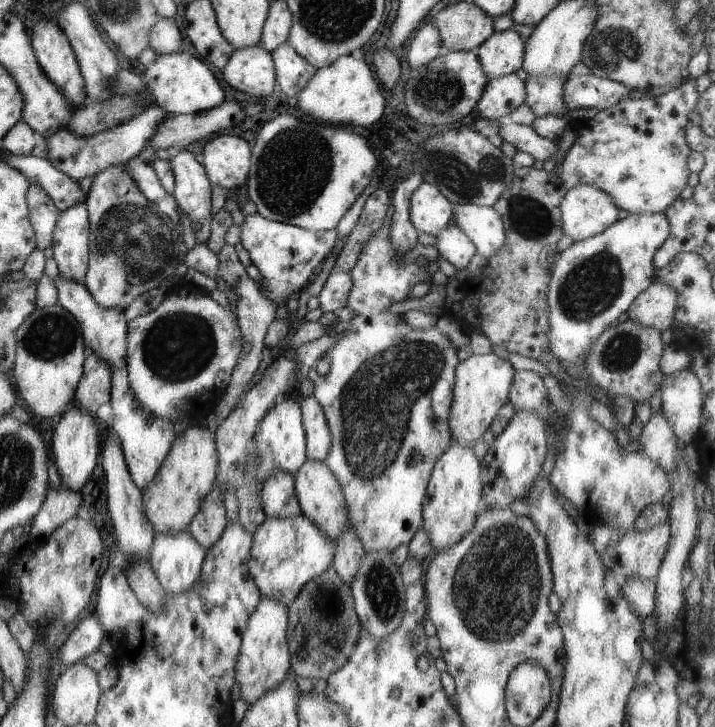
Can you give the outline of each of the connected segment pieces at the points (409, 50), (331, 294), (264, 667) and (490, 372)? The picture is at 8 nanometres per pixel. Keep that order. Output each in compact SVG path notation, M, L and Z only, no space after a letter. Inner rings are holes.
M433 24L421 26L409 46L405 48L405 61L409 64L409 70L425 66L433 58L441 53L439 34Z
M333 269L316 296L318 307L323 313L333 313L337 308L346 306L346 298L352 285L349 273Z
M262 596L246 622L235 661L234 682L239 685L239 696L247 706L274 689L288 674L290 660L285 638L287 621L287 607L275 599Z
M494 353L470 354L457 363L447 417L451 443L472 447L475 440L490 428L492 418L497 414L499 407L508 400L509 383L514 372L509 361L497 357Z

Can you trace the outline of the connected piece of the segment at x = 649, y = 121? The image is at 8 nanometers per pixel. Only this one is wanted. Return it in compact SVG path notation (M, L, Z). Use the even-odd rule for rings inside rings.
M688 79L674 90L642 100L625 98L623 102L617 102L617 106L609 106L582 123L570 123L573 131L574 142L559 164L557 178L563 182L565 189L573 188L577 184L589 184L605 194L609 194L617 207L630 214L657 214L669 208L673 204L681 190L684 189L690 171L687 168L687 158L691 152L685 139L685 126L689 124L687 115L695 109L699 100L699 92L696 90L696 80Z

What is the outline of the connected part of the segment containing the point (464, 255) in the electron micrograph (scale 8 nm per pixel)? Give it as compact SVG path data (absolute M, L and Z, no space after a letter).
M455 225L445 227L435 238L439 256L452 264L455 270L465 268L476 252L473 242Z

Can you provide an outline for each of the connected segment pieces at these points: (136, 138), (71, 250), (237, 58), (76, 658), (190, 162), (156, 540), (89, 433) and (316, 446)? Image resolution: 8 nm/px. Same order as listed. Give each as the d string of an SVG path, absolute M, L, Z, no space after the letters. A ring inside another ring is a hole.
M150 103L147 108L137 112L137 116L133 116L130 120L105 132L87 136L87 138L75 136L68 129L57 130L49 138L42 139L45 146L47 146L46 160L53 168L57 168L59 172L66 174L74 181L79 182L82 178L94 177L98 172L103 172L109 166L115 166L115 164L125 165L133 156L137 156L145 148L145 144L149 142L149 138L157 130L157 126L167 116L175 116L175 114L169 114L161 106Z
M84 203L59 213L52 230L52 258L59 274L69 281L83 282L88 267L88 214Z
M260 43L234 48L222 74L229 87L256 99L269 96L275 86L271 54Z
M90 614L77 624L60 646L57 658L64 668L79 662L89 651L95 651L104 637L99 621Z
M182 150L173 152L173 156L168 159L171 164L171 172L174 176L174 189L172 195L175 197L178 208L181 208L191 223L197 222L199 229L195 230L194 237L197 243L205 243L210 235L210 196L212 185L209 182L207 173L202 164L195 161L193 154Z
M186 528L173 534L154 532L150 542L148 561L163 590L175 594L187 590L197 580L204 551Z
M69 406L60 415L58 423L53 428L49 453L60 476L61 487L74 493L88 482L93 466L97 464L97 455L100 454L101 440L95 419L96 417L92 417L89 413L82 412L75 406Z
M313 395L306 396L299 406L305 431L306 458L324 461L330 445L330 430L323 409Z

